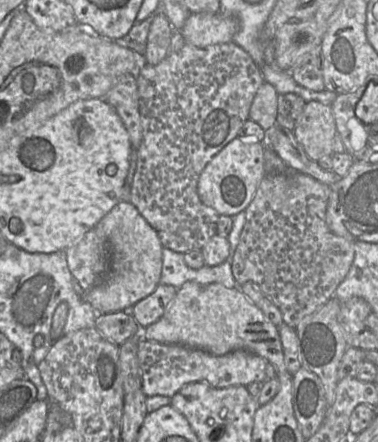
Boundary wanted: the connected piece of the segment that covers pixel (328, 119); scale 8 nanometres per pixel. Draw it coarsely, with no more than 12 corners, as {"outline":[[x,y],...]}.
{"outline":[[307,102],[293,134],[310,159],[333,155],[331,106]]}

